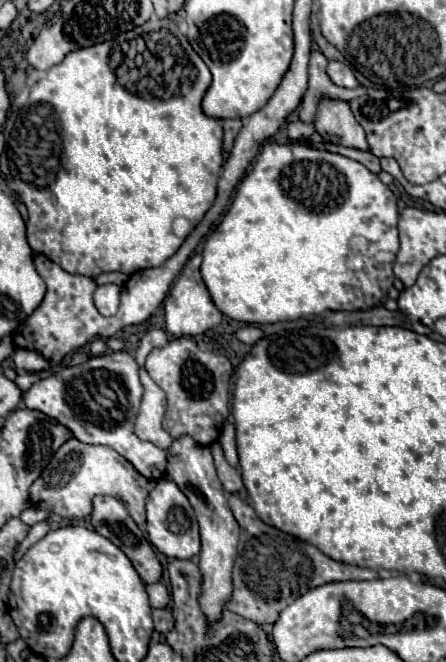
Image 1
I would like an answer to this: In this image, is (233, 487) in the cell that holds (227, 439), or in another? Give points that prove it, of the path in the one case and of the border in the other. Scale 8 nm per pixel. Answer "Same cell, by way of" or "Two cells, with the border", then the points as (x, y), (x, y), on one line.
Two cells, with the border (219, 440), (219, 443), (222, 445), (223, 448), (225, 459), (229, 462), (229, 465), (232, 465), (233, 467), (236, 467), (238, 470), (240, 470)

